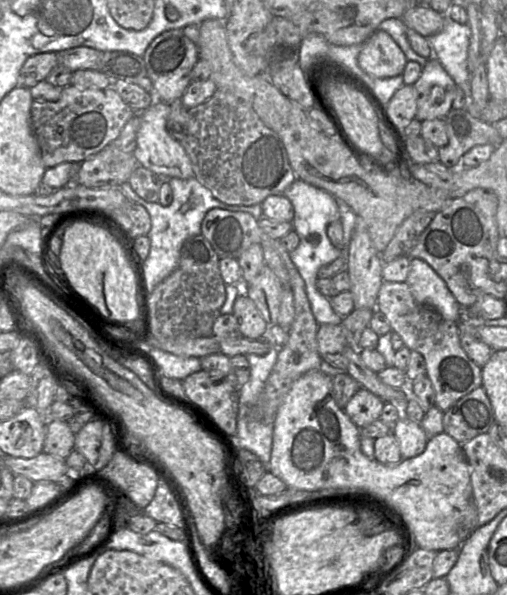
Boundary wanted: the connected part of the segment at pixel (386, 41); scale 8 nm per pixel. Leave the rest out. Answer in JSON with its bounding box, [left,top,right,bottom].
[357,30,408,78]

